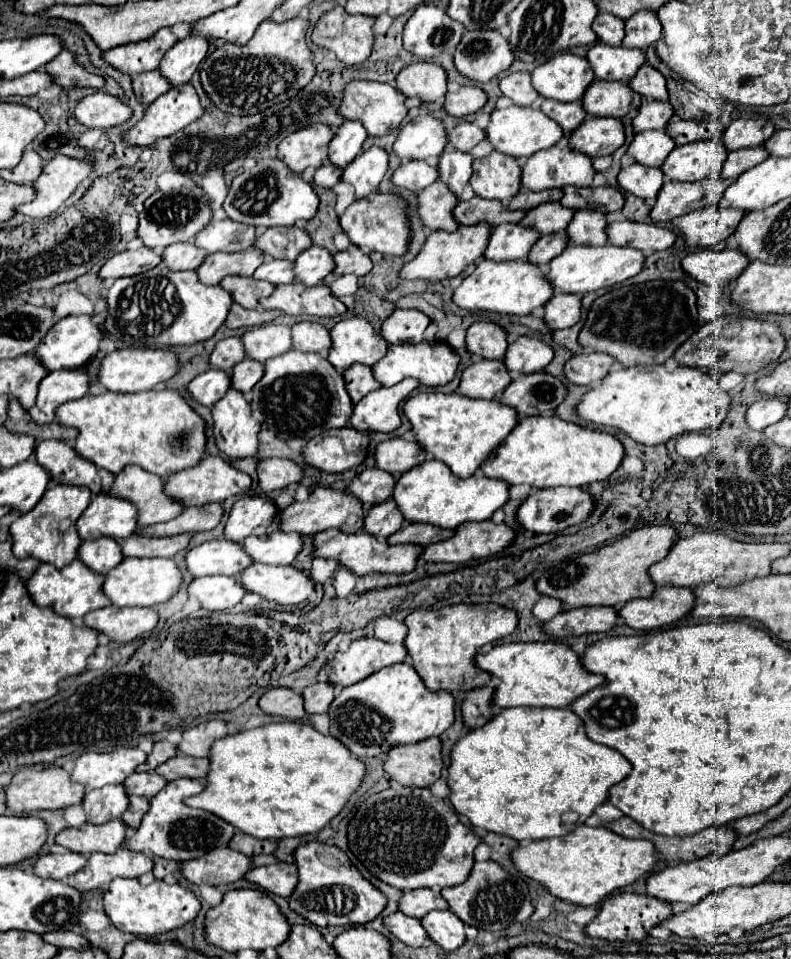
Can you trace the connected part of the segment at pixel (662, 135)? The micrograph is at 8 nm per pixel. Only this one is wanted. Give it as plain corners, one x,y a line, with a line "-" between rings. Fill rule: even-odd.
645,131
635,135
633,143
627,149
627,155
631,155
641,165
661,167
673,147
675,141
665,131

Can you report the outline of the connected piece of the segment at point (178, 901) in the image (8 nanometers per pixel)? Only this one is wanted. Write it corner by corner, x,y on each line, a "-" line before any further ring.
113,879
103,891
103,909
119,931
139,937
153,937
191,923
197,917
201,903
189,889
167,885
165,881
153,881
143,887
137,879

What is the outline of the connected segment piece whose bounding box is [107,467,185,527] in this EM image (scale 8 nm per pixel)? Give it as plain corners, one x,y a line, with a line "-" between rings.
125,467
121,475
115,475
115,483
107,493
137,503
139,527
165,523
181,515
185,509
185,505
165,495
165,483
161,477
141,467

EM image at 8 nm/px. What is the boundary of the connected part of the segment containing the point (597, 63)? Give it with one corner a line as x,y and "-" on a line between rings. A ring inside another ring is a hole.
601,41
593,43
587,51
587,59
597,79
605,81
629,81
637,69
645,63
645,51
611,47

